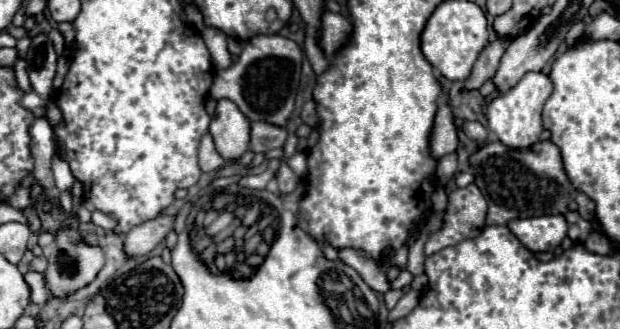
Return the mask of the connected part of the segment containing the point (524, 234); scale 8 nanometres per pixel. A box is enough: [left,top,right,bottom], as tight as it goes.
[507,215,567,253]

